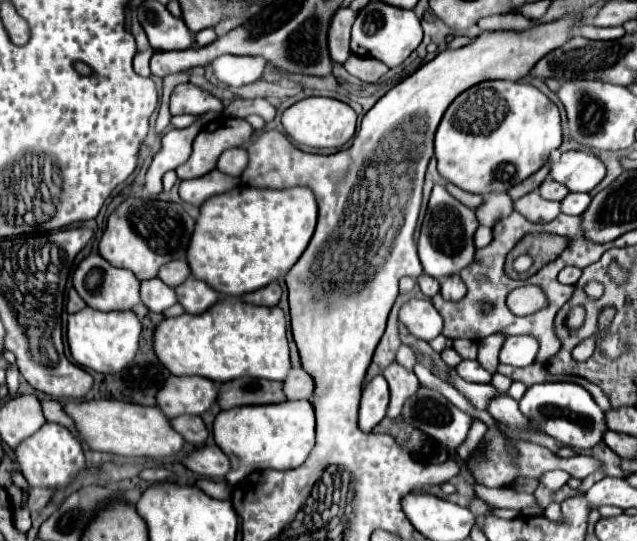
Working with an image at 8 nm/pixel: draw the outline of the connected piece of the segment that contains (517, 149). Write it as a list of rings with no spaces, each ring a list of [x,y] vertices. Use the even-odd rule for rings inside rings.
[[[486,80],[464,90],[444,112],[436,132],[438,172],[458,188],[486,196],[490,192],[508,192],[532,176],[548,160],[550,152],[562,144],[562,126],[558,106],[532,84],[510,80]]]

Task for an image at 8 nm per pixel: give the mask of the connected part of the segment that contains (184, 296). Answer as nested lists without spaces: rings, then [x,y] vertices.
[[[192,276],[176,288],[176,294],[178,302],[186,308],[188,314],[202,314],[210,306],[214,306],[214,302],[220,300],[220,294],[216,294],[216,290],[212,290],[206,282],[200,282]]]

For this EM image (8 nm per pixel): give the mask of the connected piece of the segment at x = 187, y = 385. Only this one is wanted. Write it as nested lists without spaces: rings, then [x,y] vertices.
[[[170,376],[156,394],[156,400],[168,418],[204,414],[218,402],[218,386],[200,376]]]

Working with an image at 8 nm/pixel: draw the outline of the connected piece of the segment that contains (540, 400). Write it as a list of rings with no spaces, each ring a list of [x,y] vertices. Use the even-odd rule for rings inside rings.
[[[544,382],[530,386],[520,400],[520,410],[538,430],[574,448],[594,448],[604,440],[604,432],[608,430],[604,412],[596,406],[592,394],[574,382]]]

